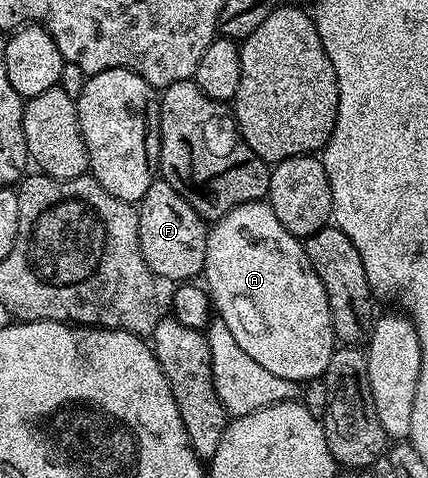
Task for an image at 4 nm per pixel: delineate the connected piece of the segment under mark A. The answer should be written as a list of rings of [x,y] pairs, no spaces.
[[[265,201],[244,203],[228,211],[222,219],[216,220],[208,228],[205,240],[207,241],[207,253],[205,254],[203,283],[208,290],[211,307],[215,312],[216,318],[217,315],[221,318],[218,320],[228,329],[231,337],[235,337],[239,349],[243,349],[243,353],[247,353],[247,357],[251,357],[251,361],[255,361],[255,365],[263,365],[263,369],[267,369],[267,373],[284,379],[290,385],[296,385],[297,382],[300,384],[302,381],[320,380],[335,350],[335,336],[333,333],[333,322],[331,321],[331,309],[327,301],[327,293],[323,289],[323,281],[319,281],[319,277],[307,257],[302,240],[292,235],[287,229],[283,229],[279,217],[275,217],[275,213],[269,207],[268,202]]]

